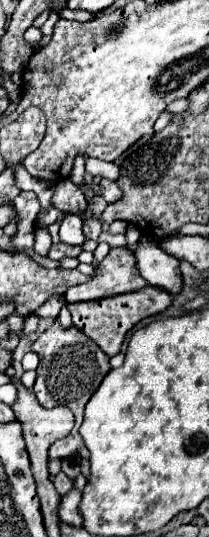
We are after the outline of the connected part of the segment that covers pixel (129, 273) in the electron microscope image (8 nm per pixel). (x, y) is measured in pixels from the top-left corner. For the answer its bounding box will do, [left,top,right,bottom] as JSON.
[65,248,147,302]

